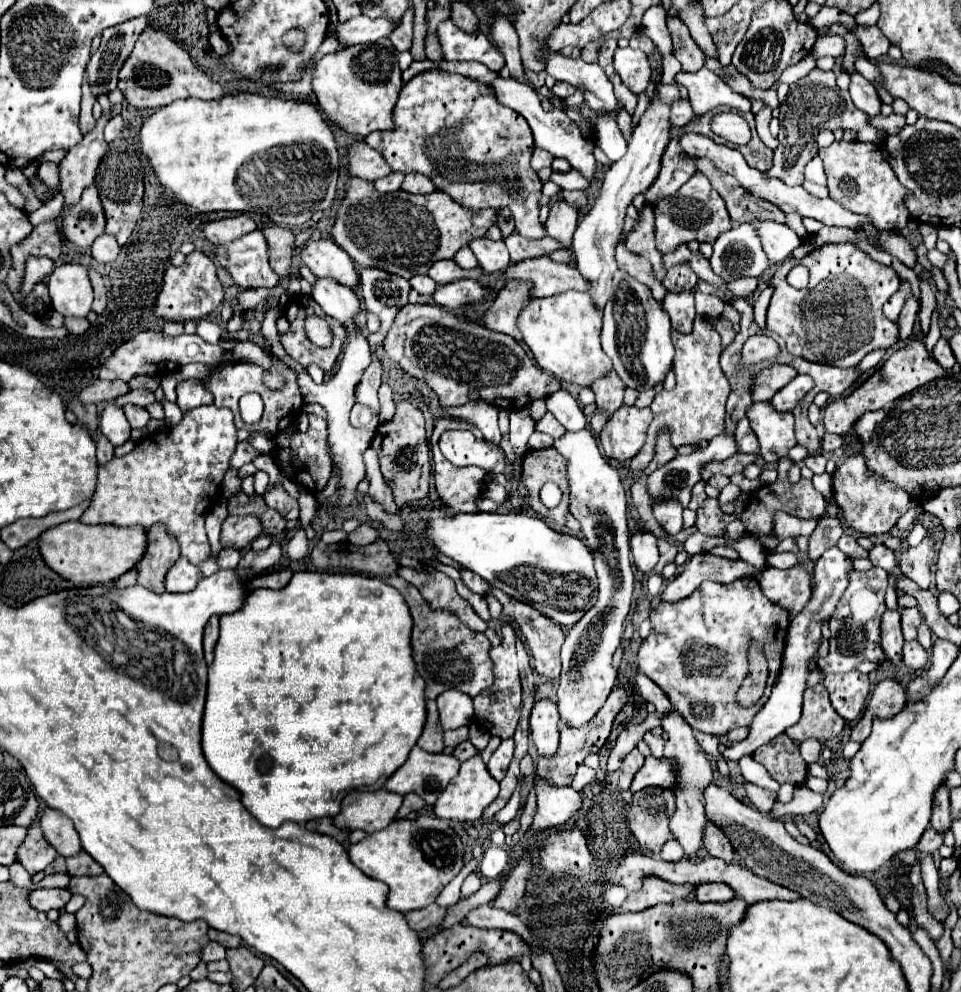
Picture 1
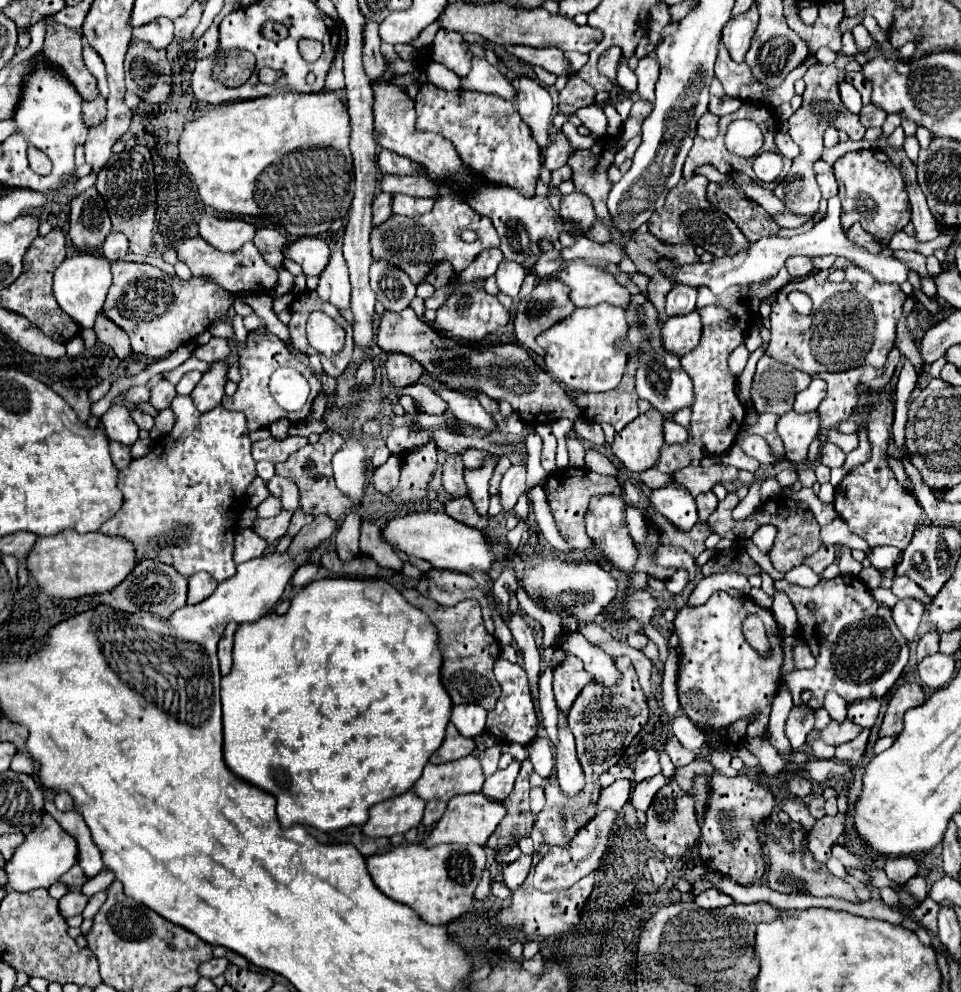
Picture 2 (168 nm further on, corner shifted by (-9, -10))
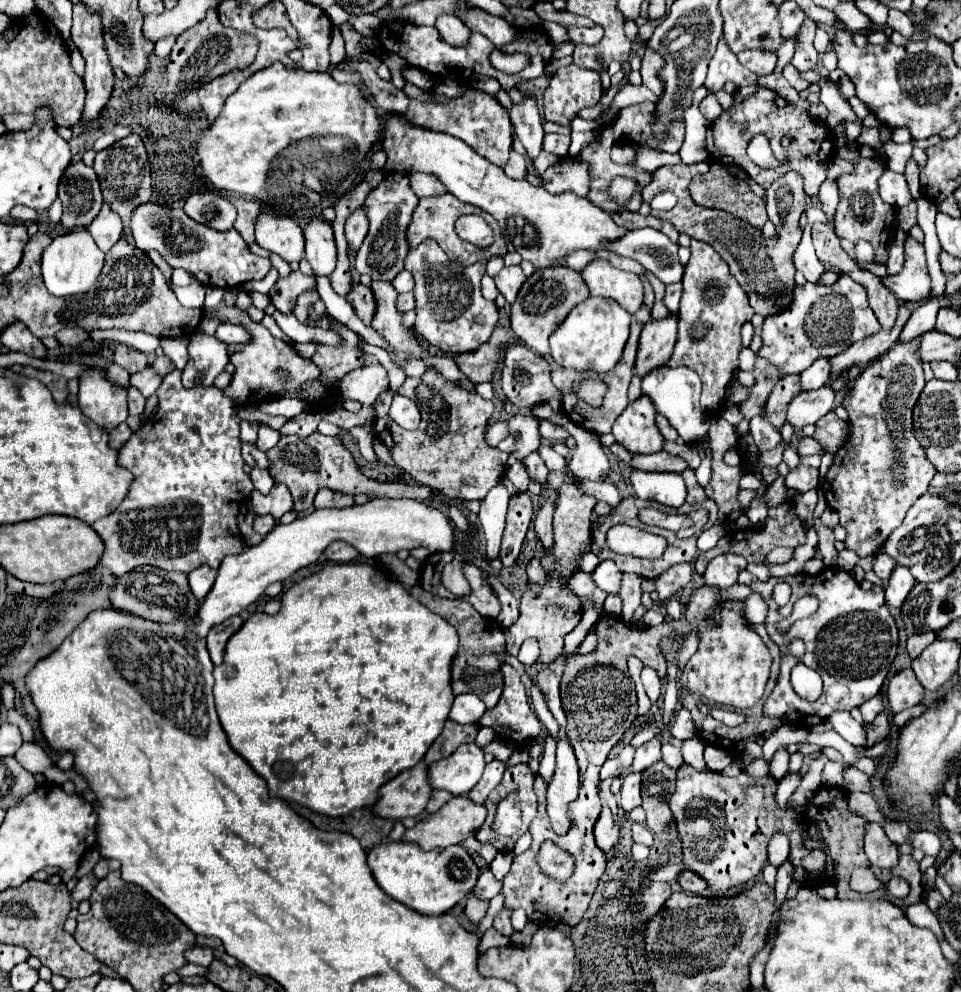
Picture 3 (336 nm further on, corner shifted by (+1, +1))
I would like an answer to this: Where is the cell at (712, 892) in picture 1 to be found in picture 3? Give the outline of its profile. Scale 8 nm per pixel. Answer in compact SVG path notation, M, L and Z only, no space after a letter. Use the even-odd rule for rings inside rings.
M683 871L681 875L679 875L679 879L677 879L677 883L681 885L681 889L683 891L687 891L687 893L697 893L697 895L701 895L701 893L705 893L707 891L707 881L705 879L701 879L697 873L693 873L693 871Z

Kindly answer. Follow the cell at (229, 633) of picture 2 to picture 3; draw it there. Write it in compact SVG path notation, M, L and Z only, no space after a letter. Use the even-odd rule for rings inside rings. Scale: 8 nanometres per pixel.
M239 615L215 625L209 635L207 635L207 649L209 649L209 655L211 655L211 661L213 665L221 665L223 663L223 649L225 649L225 643L227 639L243 625L243 619Z

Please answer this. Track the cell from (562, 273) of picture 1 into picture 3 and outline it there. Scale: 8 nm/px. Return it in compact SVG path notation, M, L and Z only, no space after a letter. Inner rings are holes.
M593 259L579 273L589 289L589 295L615 299L629 313L635 313L643 303L643 285L635 273L615 269L605 259Z

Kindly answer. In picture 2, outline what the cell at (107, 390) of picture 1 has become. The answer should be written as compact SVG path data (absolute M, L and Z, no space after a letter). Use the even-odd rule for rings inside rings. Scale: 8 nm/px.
M135 386L135 388L129 388L121 398L127 404L137 404L137 402L149 402L149 396L151 396L149 386Z

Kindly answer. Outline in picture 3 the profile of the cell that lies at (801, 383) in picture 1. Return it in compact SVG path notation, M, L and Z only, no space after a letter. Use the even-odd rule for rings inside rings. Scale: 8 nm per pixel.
M819 359L815 361L811 367L807 367L801 373L801 391L813 391L823 387L829 381L829 367L827 367L829 359Z

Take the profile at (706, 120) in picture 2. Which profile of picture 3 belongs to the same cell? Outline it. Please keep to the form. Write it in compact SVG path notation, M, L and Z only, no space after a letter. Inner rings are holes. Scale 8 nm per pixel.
M707 95L707 97L699 103L699 111L703 113L703 117L705 117L709 123L713 123L723 109L721 109L721 105L717 103L717 99L715 99L713 95Z

